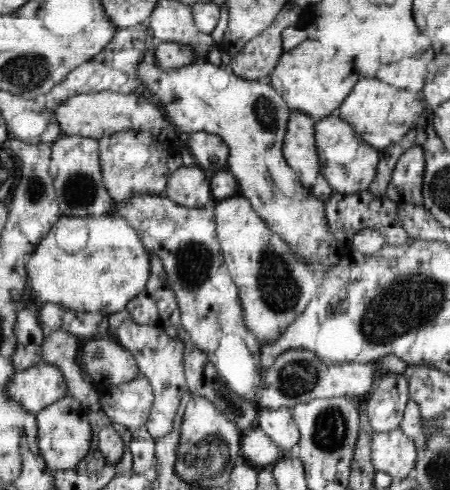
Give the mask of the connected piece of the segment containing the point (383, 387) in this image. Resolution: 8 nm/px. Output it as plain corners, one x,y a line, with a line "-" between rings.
386,372
372,386
366,413
374,432
388,433
399,429
407,400
409,386
406,377
401,374

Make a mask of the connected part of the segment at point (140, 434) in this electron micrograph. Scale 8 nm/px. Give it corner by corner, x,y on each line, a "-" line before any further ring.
145,425
132,431
129,447
132,453
132,472
150,474
157,463
155,439
148,433

